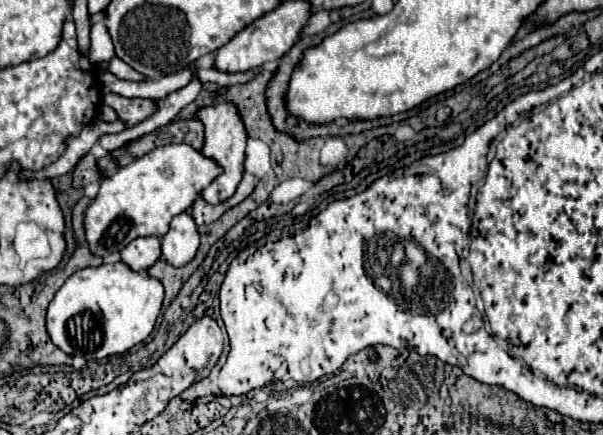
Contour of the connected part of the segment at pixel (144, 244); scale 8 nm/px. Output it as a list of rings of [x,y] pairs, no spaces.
[[[139,237],[121,251],[121,261],[133,271],[147,271],[161,255],[161,241],[157,237]]]

